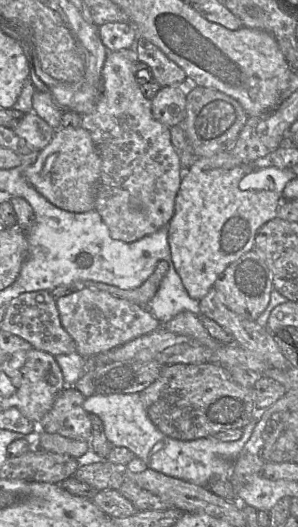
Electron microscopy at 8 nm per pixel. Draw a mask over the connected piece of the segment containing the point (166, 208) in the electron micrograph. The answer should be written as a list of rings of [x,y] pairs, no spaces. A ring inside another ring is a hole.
[[[133,47],[108,53],[102,69],[101,95],[94,111],[82,115],[80,125],[90,133],[101,157],[94,210],[108,226],[111,238],[125,243],[140,240],[169,224],[183,176],[180,155],[171,143],[170,128],[154,118],[151,101],[145,97],[135,79],[134,65],[137,61]]]

